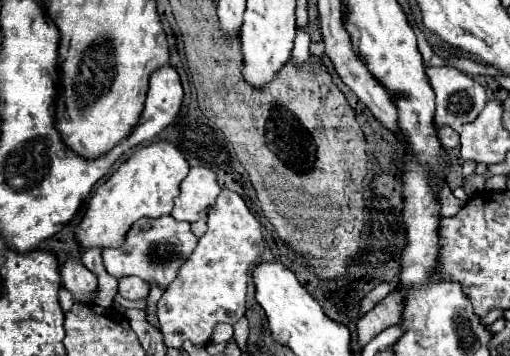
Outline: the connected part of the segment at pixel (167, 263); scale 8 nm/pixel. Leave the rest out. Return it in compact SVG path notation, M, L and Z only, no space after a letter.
M171 215L151 219L151 227L147 231L141 231L141 225L149 223L149 219L139 219L131 229L127 231L125 243L119 249L103 249L103 263L109 275L115 279L121 279L123 275L137 275L147 283L155 283L161 289L167 289L167 285L177 277L179 265L193 253L197 245L197 237L191 233L189 223L175 221Z

